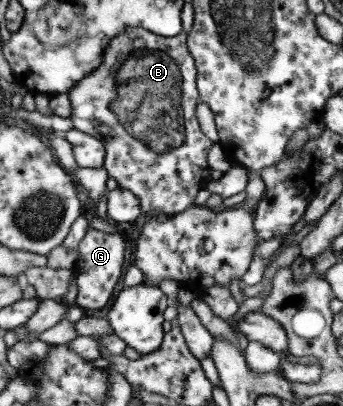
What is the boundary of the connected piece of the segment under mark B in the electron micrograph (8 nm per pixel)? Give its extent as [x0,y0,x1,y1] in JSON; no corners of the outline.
[67,27,213,215]

